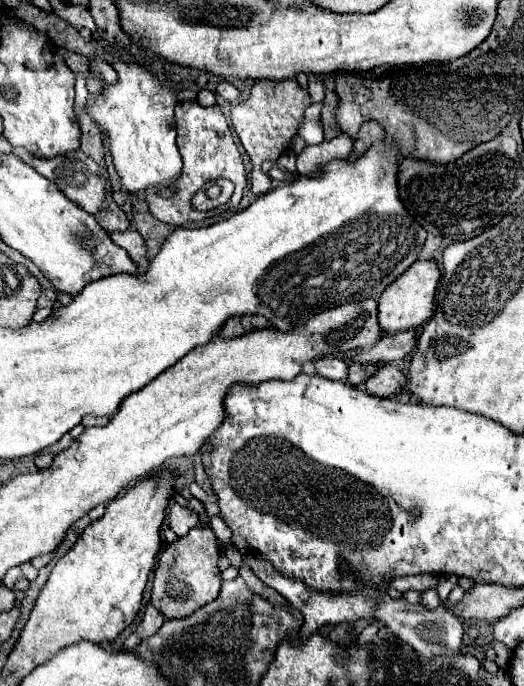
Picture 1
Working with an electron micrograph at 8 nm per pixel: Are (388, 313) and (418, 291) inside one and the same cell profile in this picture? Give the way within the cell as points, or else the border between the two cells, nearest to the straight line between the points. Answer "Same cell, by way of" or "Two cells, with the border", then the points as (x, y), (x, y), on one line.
Same cell, by way of (401, 298)

